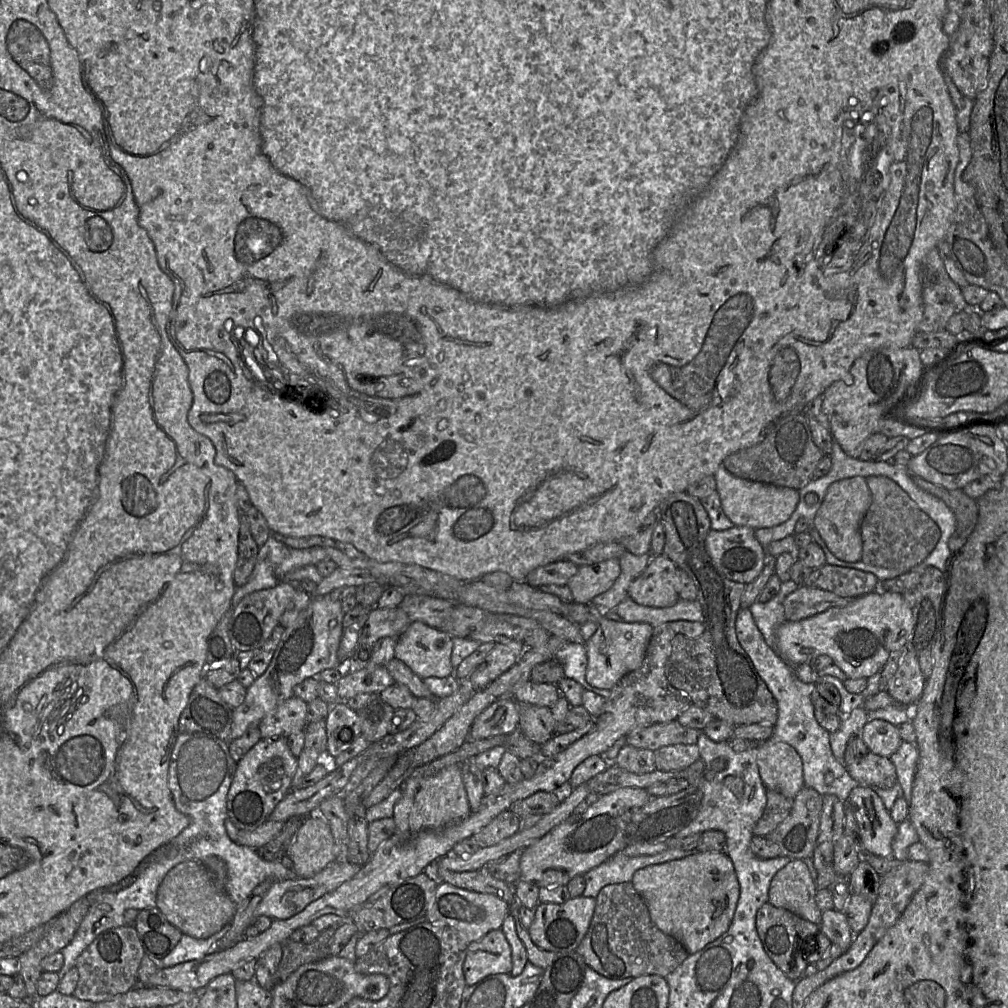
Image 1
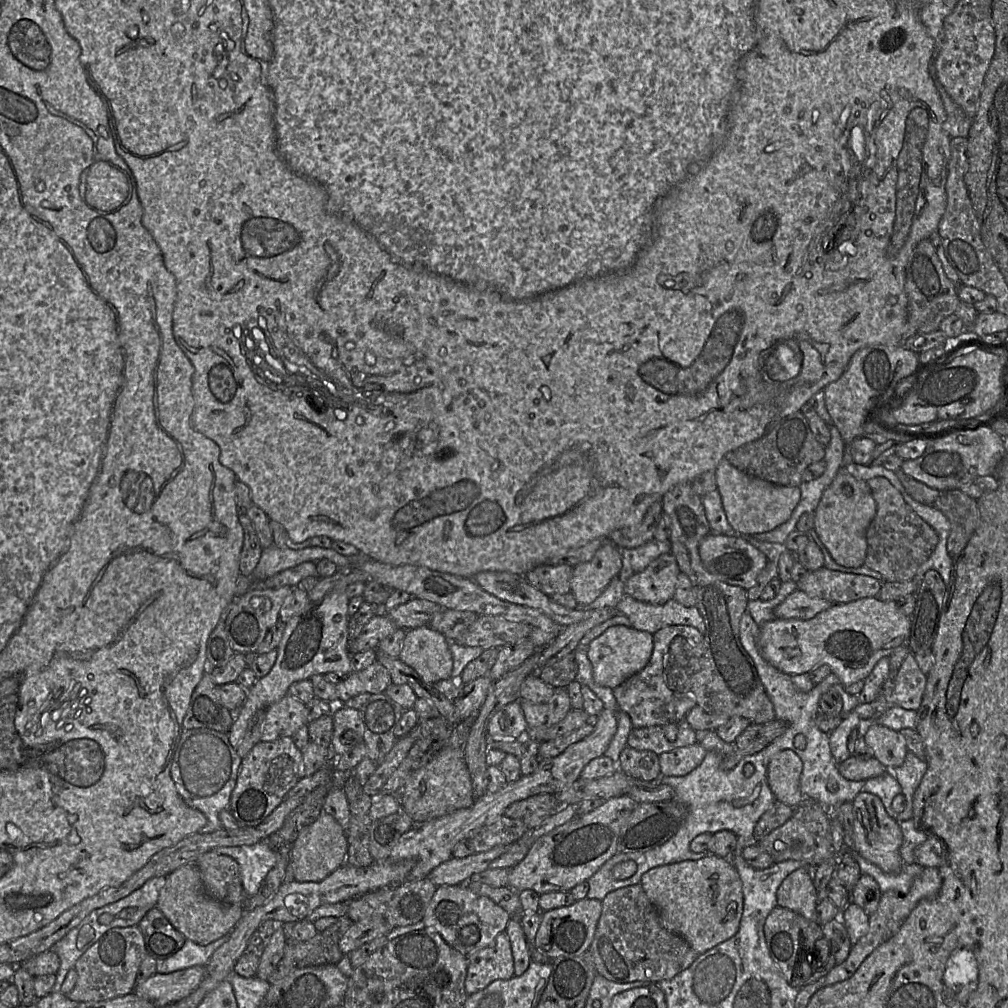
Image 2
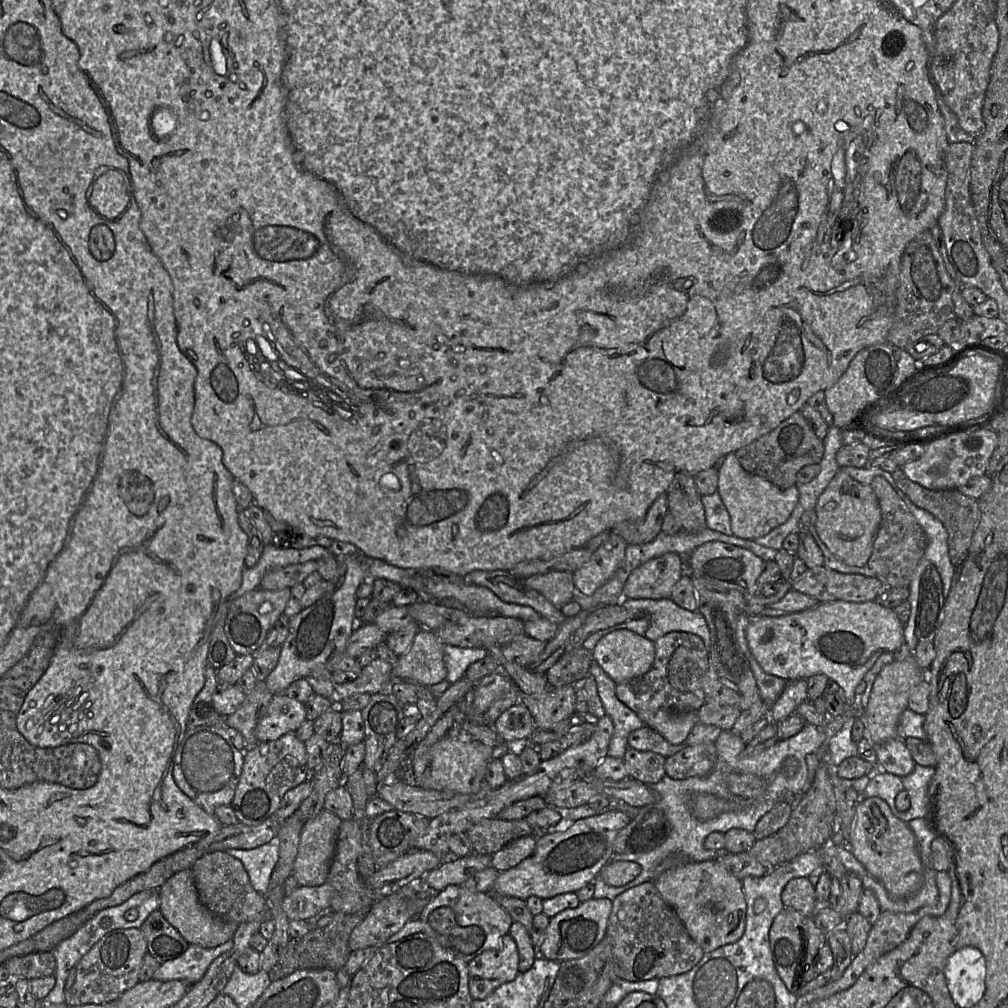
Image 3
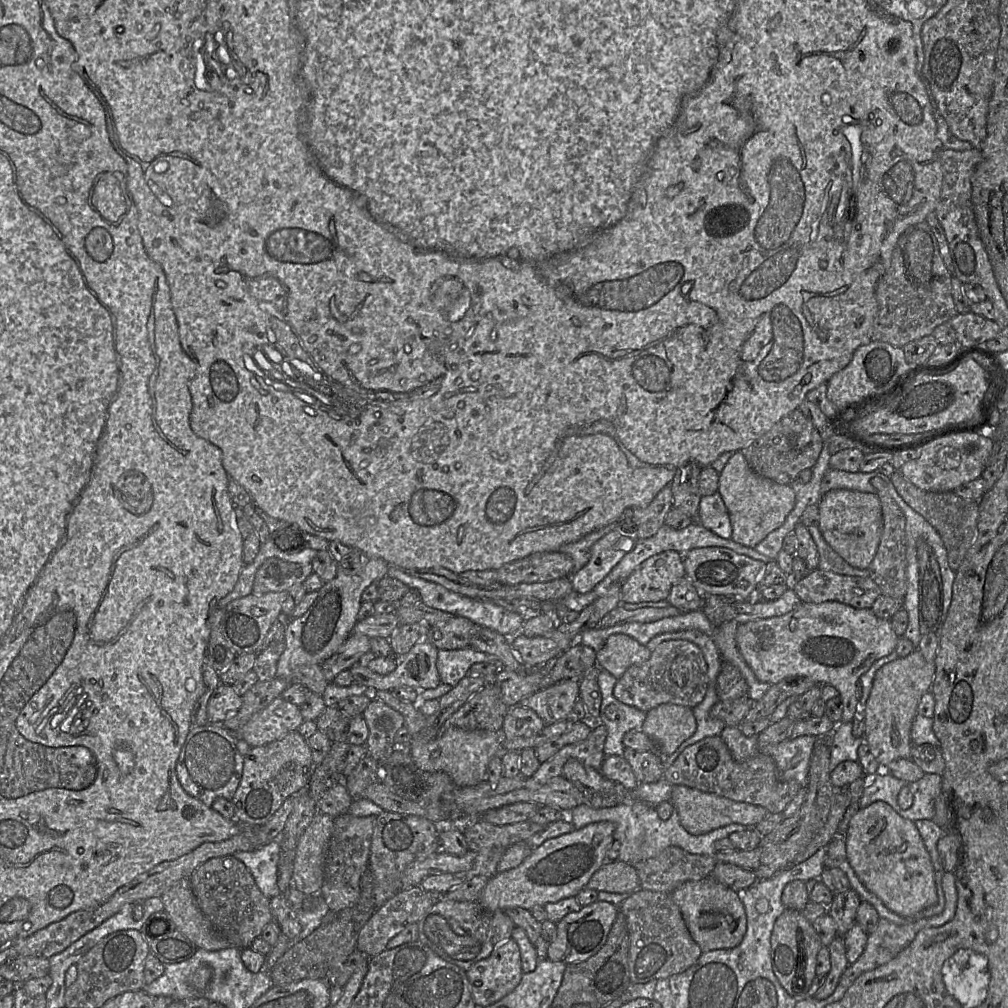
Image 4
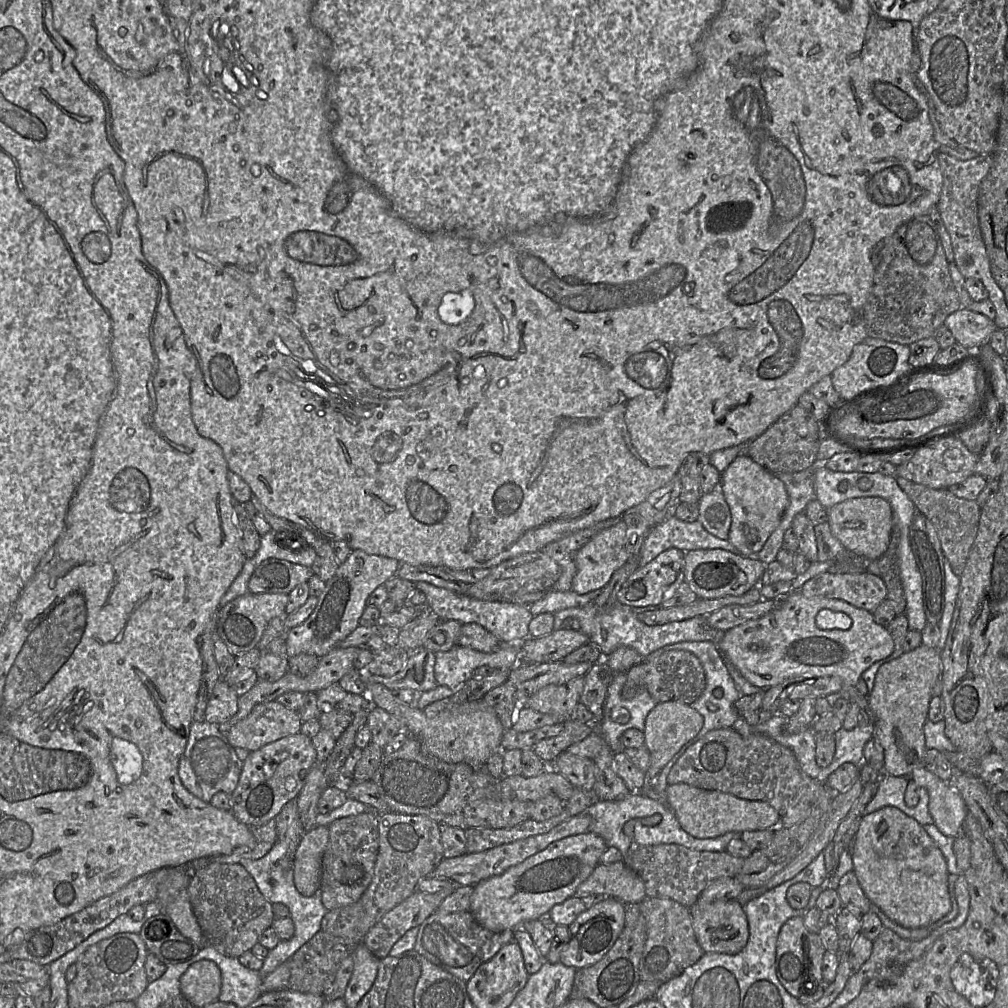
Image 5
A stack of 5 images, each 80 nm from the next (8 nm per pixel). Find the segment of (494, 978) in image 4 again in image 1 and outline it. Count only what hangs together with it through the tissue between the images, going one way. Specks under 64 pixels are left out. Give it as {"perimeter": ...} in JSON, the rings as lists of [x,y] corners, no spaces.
{"perimeter":[[[501,929],[491,930],[467,947],[463,964],[466,985],[473,985],[493,974],[510,974],[512,951]]]}

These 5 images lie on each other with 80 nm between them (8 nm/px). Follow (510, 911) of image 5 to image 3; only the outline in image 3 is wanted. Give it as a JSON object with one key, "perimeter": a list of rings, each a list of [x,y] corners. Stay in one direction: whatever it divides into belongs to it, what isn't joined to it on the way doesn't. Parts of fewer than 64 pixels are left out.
{"perimeter":[[[607,809],[598,815],[566,824],[566,829],[553,833],[534,834],[534,852],[515,867],[500,872],[493,892],[526,900],[537,896],[542,900],[574,892],[592,883],[613,855],[612,844],[619,830],[630,822],[624,812]]]}

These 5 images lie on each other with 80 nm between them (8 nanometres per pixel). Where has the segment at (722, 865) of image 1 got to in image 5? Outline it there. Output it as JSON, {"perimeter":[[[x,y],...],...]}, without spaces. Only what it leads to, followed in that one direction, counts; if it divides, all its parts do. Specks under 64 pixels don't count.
{"perimeter":[[[737,900],[699,901],[689,908],[696,940],[705,953],[734,955],[744,949],[749,937],[748,922],[743,906]]]}

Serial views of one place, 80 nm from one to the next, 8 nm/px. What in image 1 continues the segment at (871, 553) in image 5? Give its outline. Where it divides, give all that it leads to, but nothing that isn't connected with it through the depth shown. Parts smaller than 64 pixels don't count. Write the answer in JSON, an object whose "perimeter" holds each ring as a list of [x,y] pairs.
{"perimeter":[[[853,476],[833,482],[814,518],[814,528],[830,552],[839,560],[857,562],[862,557],[861,523],[872,502],[871,492],[862,476]]]}

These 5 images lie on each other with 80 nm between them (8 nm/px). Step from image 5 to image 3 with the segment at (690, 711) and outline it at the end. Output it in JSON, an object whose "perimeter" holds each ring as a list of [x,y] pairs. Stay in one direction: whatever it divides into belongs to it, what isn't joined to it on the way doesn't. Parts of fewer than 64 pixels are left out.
{"perimeter":[[[660,709],[651,716],[645,726],[658,732],[669,743],[677,745],[686,740],[696,721],[696,712]]]}

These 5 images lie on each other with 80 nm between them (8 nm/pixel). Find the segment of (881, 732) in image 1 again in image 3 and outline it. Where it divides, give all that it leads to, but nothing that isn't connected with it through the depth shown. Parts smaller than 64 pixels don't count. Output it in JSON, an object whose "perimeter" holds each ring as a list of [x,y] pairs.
{"perimeter":[[[900,738],[889,739],[874,746],[874,749],[877,769],[882,771],[903,777],[910,774],[916,765],[906,744]]]}

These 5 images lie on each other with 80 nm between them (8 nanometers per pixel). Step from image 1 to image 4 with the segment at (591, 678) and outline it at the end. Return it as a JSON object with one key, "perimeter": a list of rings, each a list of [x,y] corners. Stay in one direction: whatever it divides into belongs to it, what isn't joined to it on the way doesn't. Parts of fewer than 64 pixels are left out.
{"perimeter":[[[613,634],[596,652],[596,663],[600,669],[619,679],[630,667],[647,661],[650,656],[651,651],[646,645],[628,635]]]}

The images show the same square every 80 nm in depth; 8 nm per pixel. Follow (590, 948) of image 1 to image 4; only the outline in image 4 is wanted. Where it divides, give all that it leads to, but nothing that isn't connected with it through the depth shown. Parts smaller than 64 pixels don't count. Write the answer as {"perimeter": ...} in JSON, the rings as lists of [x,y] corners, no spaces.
{"perimeter":[[[637,889],[618,906],[618,912],[623,914],[626,920],[629,936],[629,977],[633,984],[644,984],[680,974],[691,967],[703,953],[691,938],[682,914],[670,894]]]}

